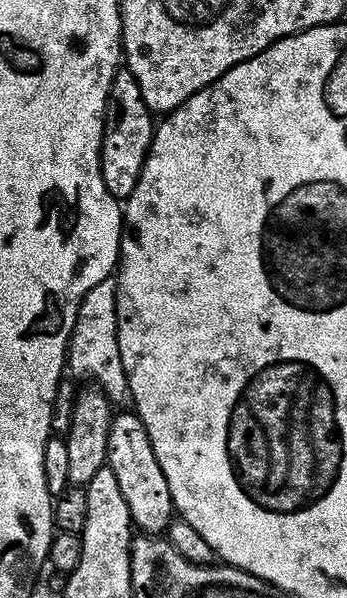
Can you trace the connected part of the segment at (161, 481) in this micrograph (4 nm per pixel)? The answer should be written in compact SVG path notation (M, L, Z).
M137 413L130 414L116 414L111 420L107 462L121 485L121 497L125 497L129 505L132 524L138 530L140 527L144 536L159 537L171 526L177 515L173 493L169 493L165 469L161 469L161 461L157 461L157 453L153 453L153 441L149 441L149 433L141 417Z

